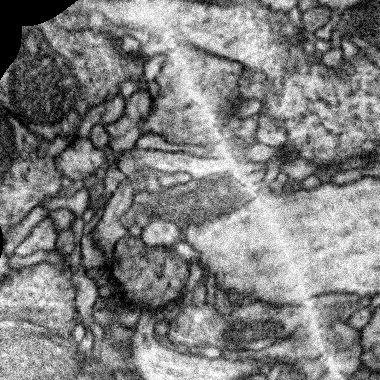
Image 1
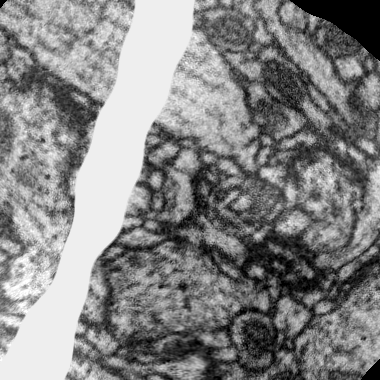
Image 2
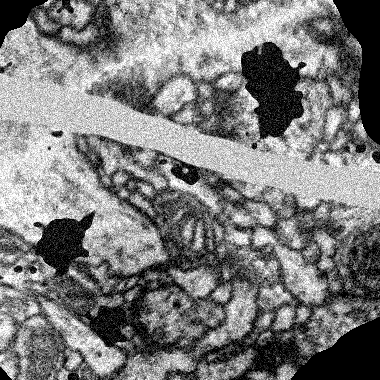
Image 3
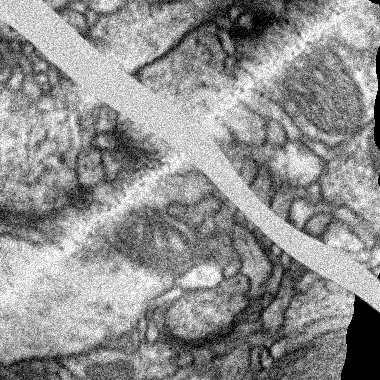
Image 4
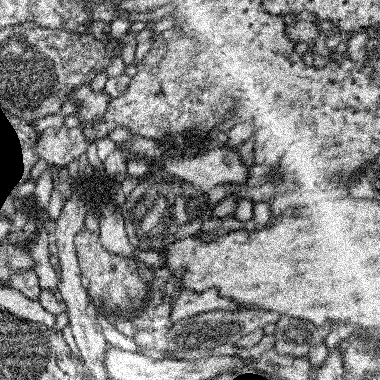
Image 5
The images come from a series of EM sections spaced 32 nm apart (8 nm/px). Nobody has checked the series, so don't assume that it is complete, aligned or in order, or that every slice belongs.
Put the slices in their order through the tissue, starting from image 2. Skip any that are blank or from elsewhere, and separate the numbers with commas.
2, 5, 3, 4, 1

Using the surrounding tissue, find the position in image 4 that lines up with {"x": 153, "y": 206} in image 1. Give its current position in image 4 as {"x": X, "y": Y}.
{"x": 212, "y": 250}

